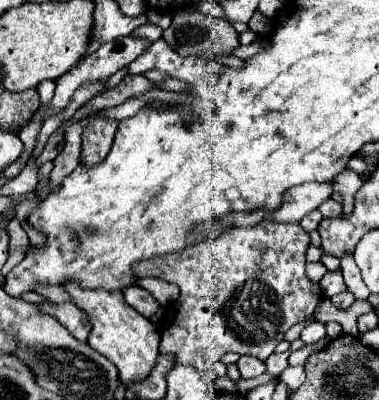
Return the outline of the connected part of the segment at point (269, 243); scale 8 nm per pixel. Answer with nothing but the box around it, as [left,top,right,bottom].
[132,222,322,372]

